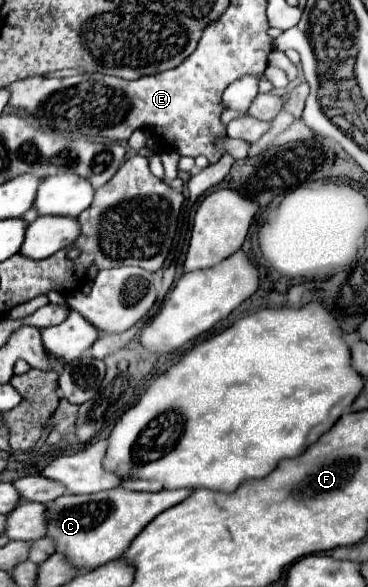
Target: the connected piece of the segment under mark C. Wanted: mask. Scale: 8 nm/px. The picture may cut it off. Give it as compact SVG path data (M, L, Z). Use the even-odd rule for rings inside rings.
M107 489L93 495L63 495L49 503L47 507L47 535L55 543L55 551L65 555L65 559L77 569L77 571L91 571L95 567L101 567L109 561L115 561L121 557L121 553L127 549L127 545L135 539L135 535L161 511L181 503L191 491L159 491L159 493L135 493L127 489Z

